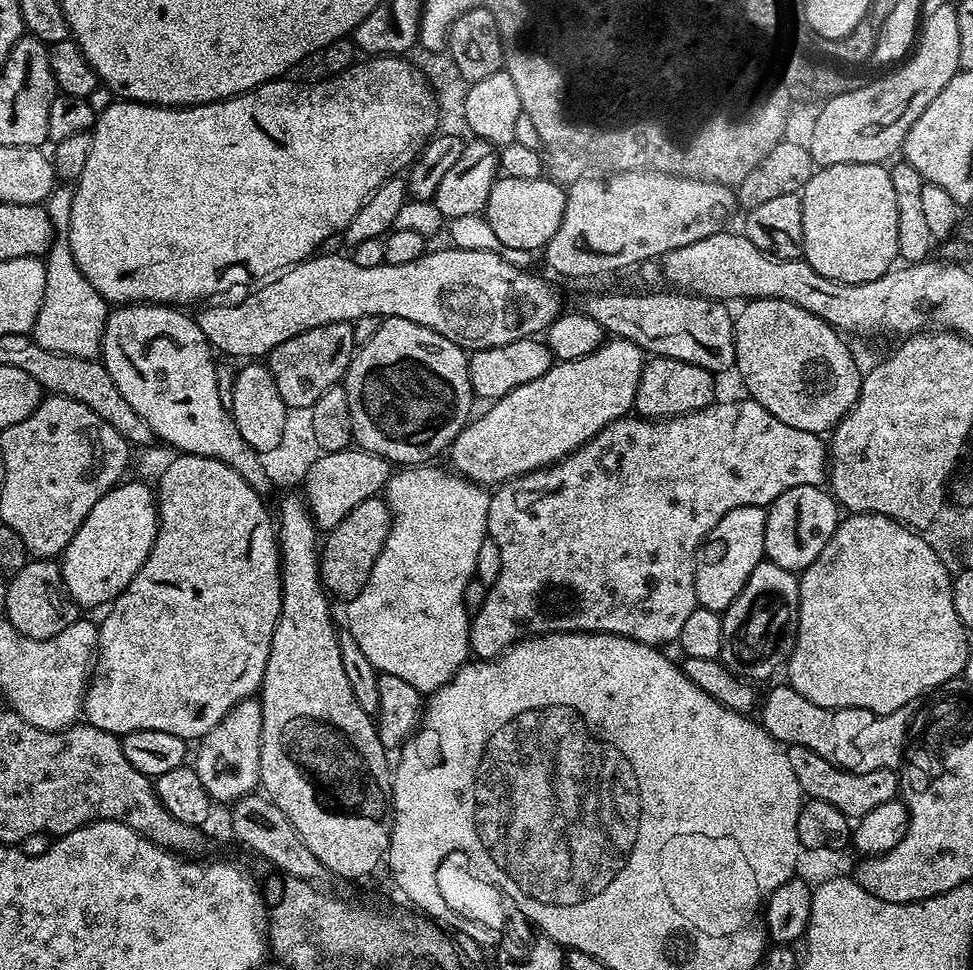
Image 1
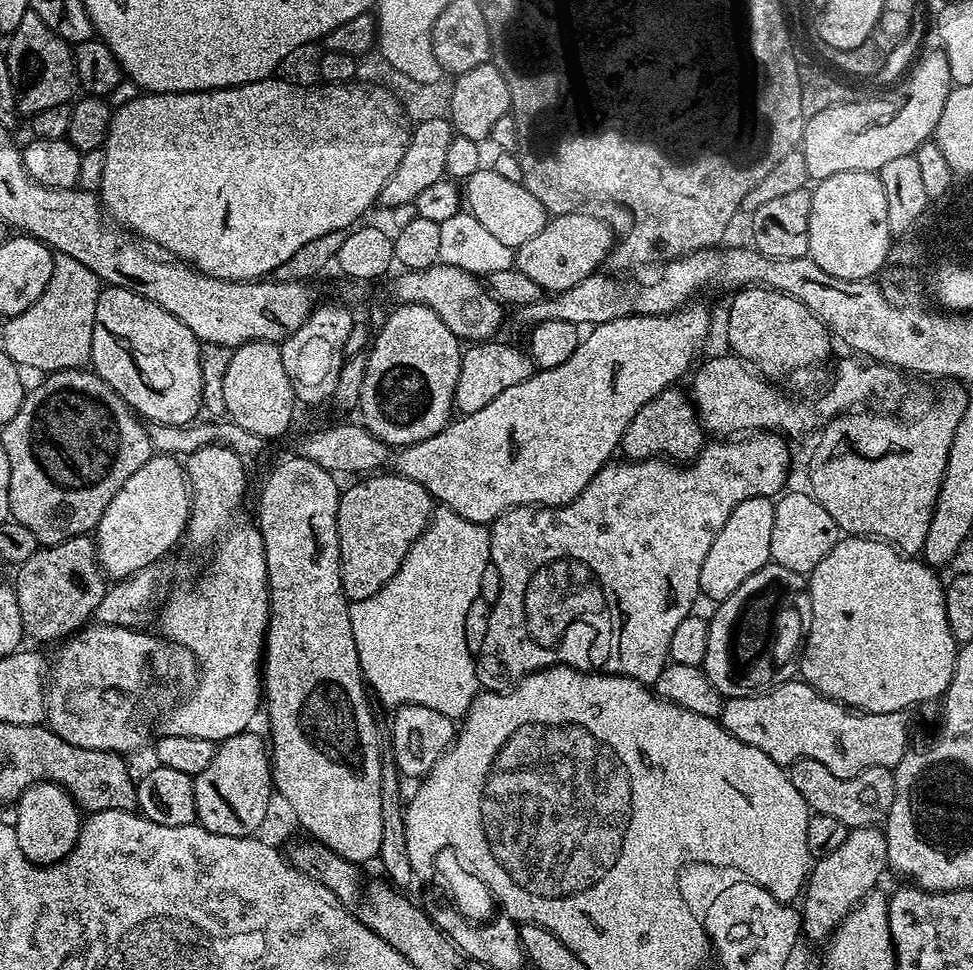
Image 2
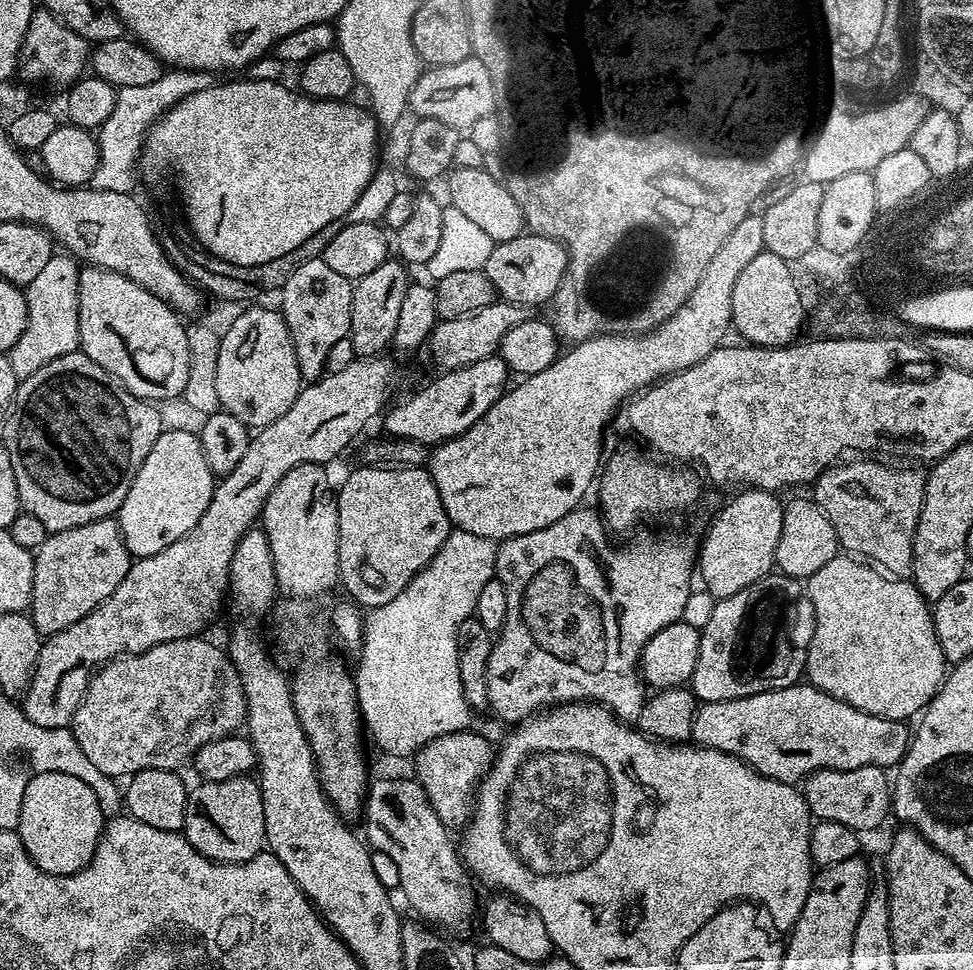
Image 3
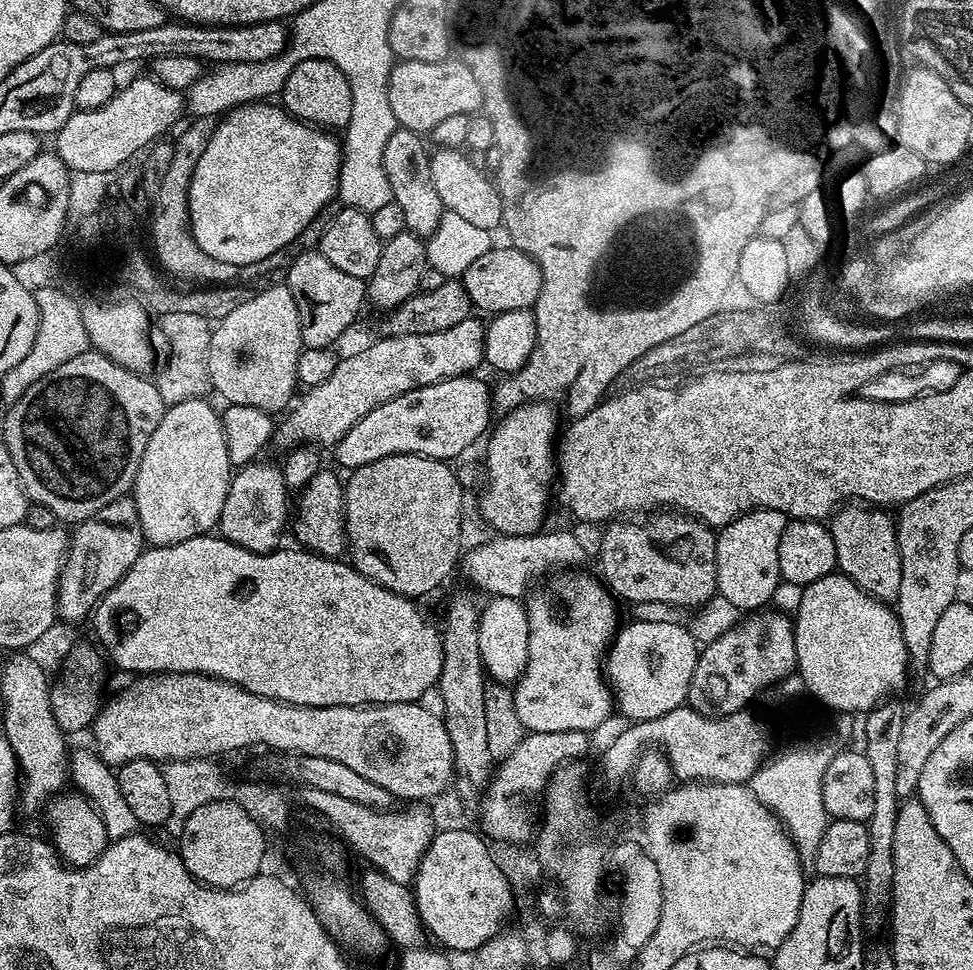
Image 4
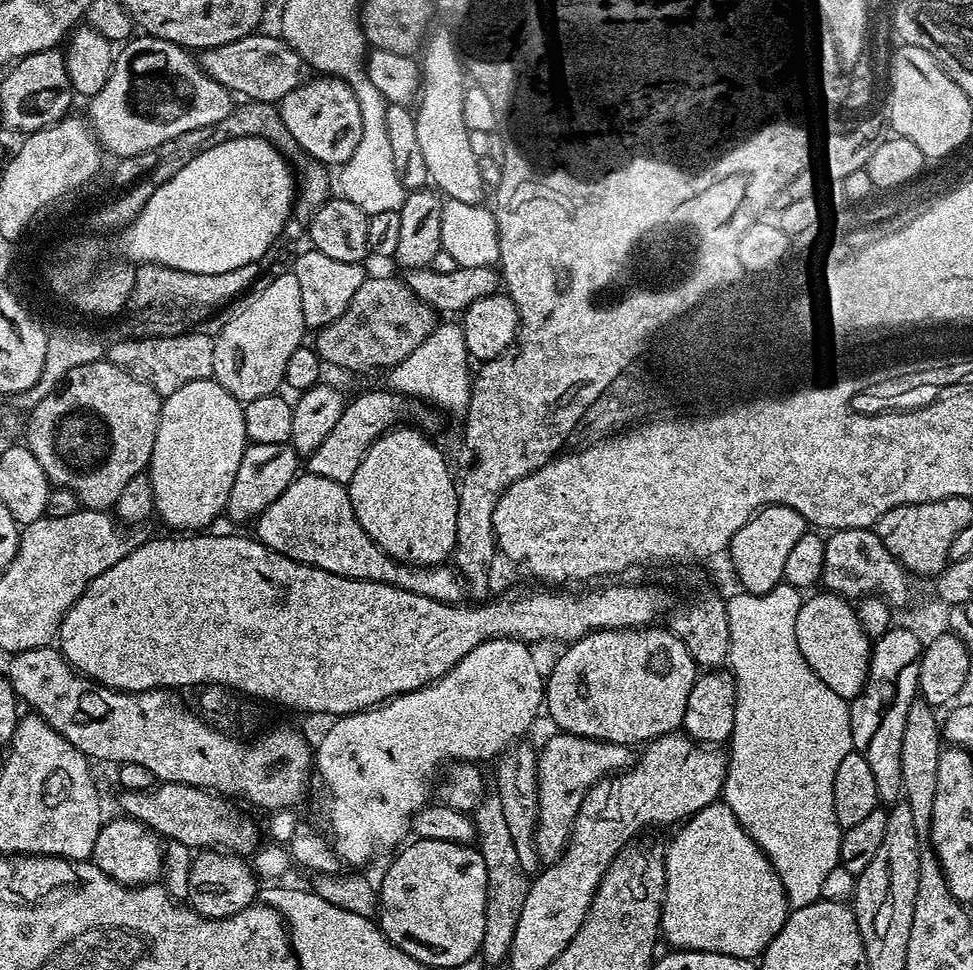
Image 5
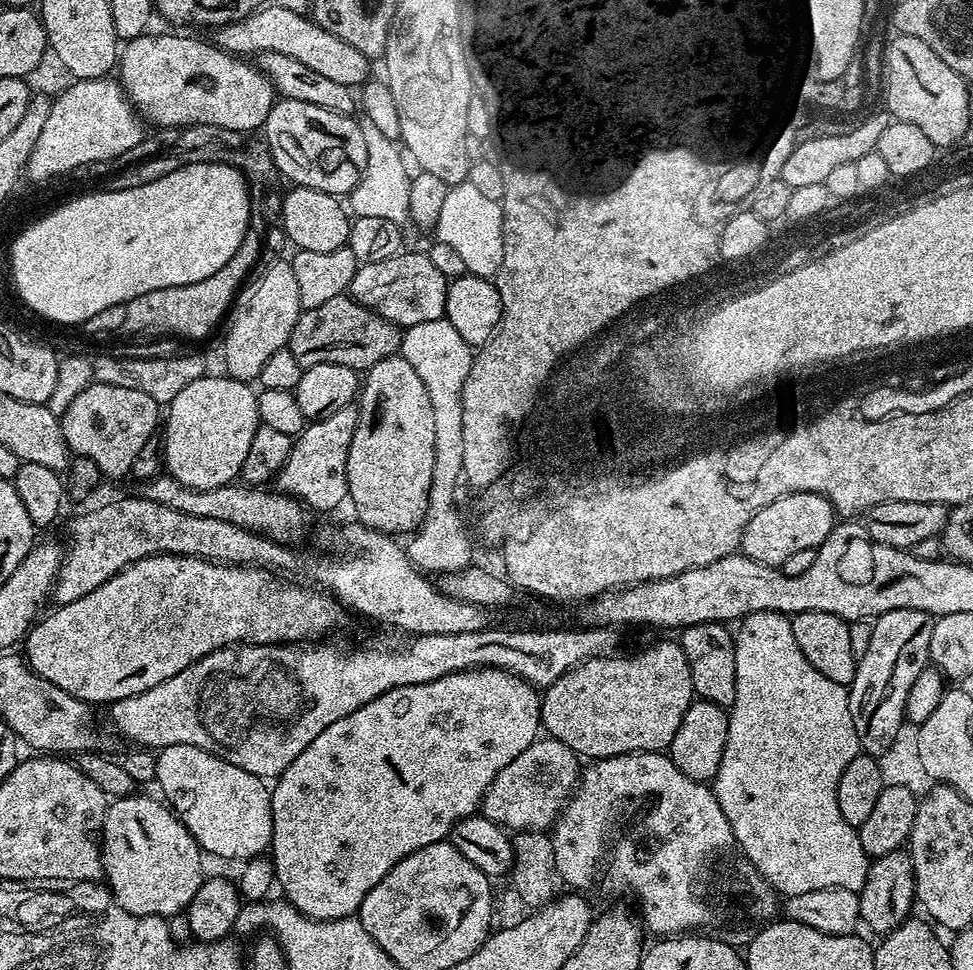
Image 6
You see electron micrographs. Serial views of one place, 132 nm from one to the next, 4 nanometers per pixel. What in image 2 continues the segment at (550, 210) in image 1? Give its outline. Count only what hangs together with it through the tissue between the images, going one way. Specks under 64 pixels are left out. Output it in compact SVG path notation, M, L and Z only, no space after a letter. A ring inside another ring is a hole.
M482 166L474 174L470 174L462 184L462 204L466 211L478 220L487 231L494 234L503 245L513 249L522 247L538 230L548 223L550 214L526 190L522 182L510 182L495 172L492 166Z

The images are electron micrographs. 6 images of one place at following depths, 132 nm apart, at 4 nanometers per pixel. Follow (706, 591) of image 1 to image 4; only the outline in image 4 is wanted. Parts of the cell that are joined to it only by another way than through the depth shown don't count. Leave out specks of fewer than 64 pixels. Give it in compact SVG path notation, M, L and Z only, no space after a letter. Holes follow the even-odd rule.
M755 508L719 529L716 538L716 591L741 613L751 614L763 609L767 605L764 603L775 597L776 588L782 582L778 570L778 542L782 542L782 530L786 530L788 521L789 517L778 510Z

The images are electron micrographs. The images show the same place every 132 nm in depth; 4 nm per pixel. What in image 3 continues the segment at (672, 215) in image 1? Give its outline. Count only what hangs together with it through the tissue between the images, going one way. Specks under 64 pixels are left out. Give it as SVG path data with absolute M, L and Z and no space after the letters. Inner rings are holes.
M521 234L509 240L496 242L482 271L495 286L499 299L533 306L532 304L544 304L547 300L549 303L555 297L567 268L568 254L559 240L549 236Z

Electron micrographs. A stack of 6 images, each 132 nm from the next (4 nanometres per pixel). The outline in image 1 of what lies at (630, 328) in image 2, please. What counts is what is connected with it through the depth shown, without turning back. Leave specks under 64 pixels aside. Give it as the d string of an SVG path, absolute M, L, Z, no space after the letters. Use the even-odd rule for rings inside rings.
M619 338L605 339L589 356L553 363L552 368L542 374L542 378L534 378L534 382L526 382L526 386L510 390L510 394L501 400L491 401L480 417L477 415L469 419L447 449L446 456L452 459L451 467L465 480L472 480L481 486L499 486L516 476L524 476L527 472L557 464L590 442L590 438L610 426L610 422L633 411L645 363L646 353L637 344ZM349 446L337 452L321 454L302 481L302 495L308 501L312 518L317 529L331 530L358 506L371 496L380 496L387 489L388 479L394 471L393 465L386 458L373 452L366 452L359 446Z

